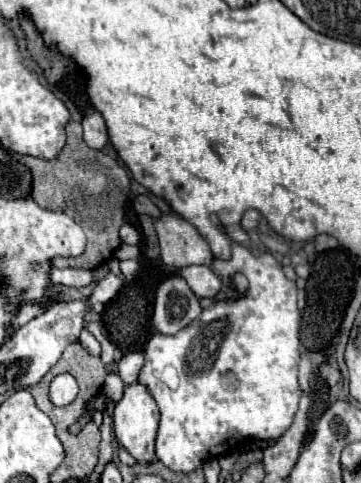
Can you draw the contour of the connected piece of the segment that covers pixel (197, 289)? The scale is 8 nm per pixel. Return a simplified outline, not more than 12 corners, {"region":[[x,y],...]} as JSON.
{"region":[[187,266],[179,274],[191,290],[215,296],[221,278],[207,266]]}

